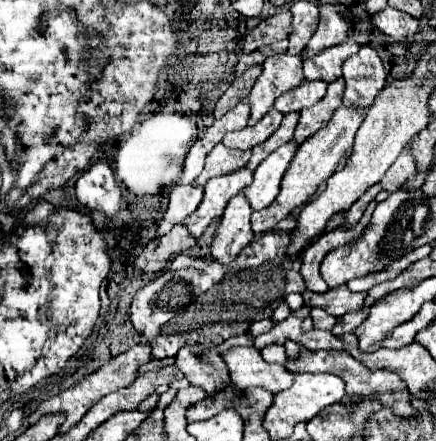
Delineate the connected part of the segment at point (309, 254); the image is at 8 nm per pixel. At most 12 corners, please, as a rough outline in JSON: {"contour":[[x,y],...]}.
{"contour":[[372,210],[348,230],[336,228],[312,242],[302,256],[300,274],[310,292],[326,292],[320,262],[336,246],[362,234]]}

